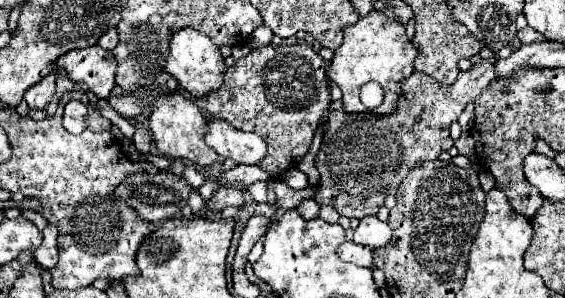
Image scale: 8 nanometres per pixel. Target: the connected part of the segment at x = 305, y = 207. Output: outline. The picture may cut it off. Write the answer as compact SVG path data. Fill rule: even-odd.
M302 199L302 201L296 205L296 211L298 211L304 219L314 219L314 217L318 217L320 205L318 205L314 199Z

